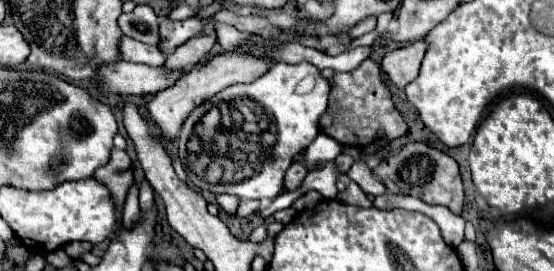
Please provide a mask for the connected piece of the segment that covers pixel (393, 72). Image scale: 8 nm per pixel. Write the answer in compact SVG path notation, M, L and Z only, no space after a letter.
M423 40L391 50L383 56L381 68L397 88L405 88L411 80L417 78L419 64L423 60L425 50L427 50L427 44Z

